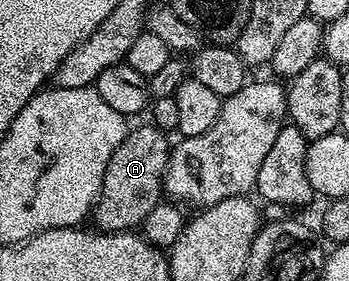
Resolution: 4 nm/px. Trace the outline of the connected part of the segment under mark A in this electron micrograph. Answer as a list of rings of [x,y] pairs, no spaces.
[[[146,123],[128,128],[125,139],[113,151],[109,167],[105,167],[103,191],[93,210],[96,230],[104,233],[126,233],[142,226],[145,215],[157,207],[164,196],[163,175],[167,171],[167,161],[171,157],[172,142],[167,142],[168,134],[154,123]]]

